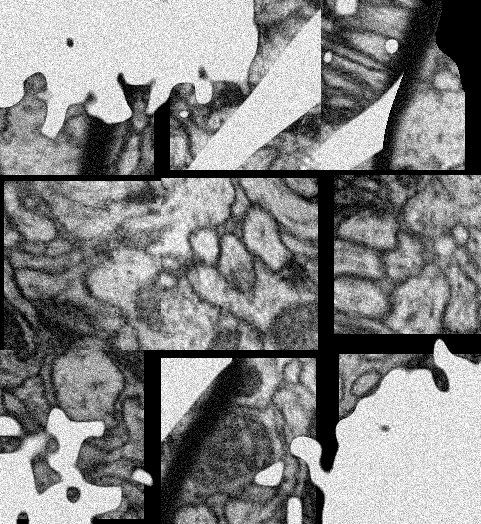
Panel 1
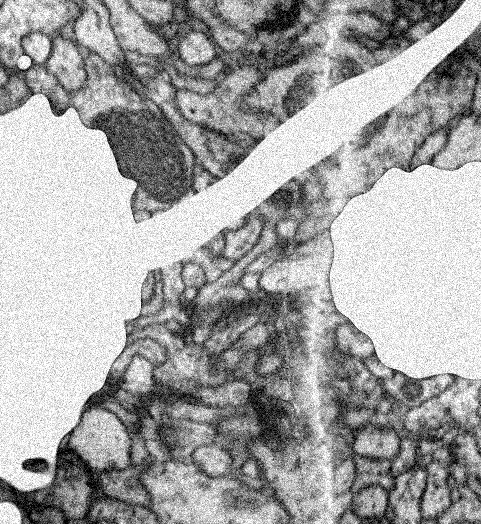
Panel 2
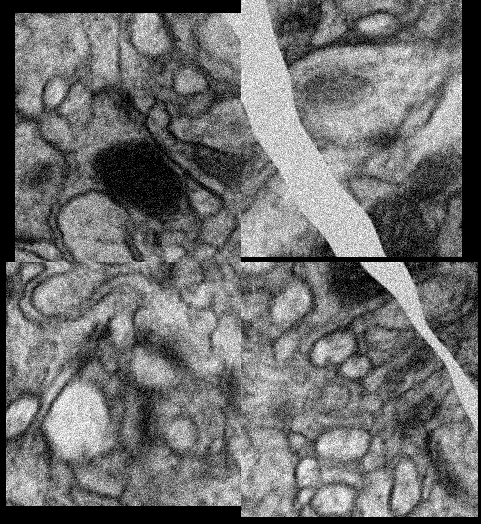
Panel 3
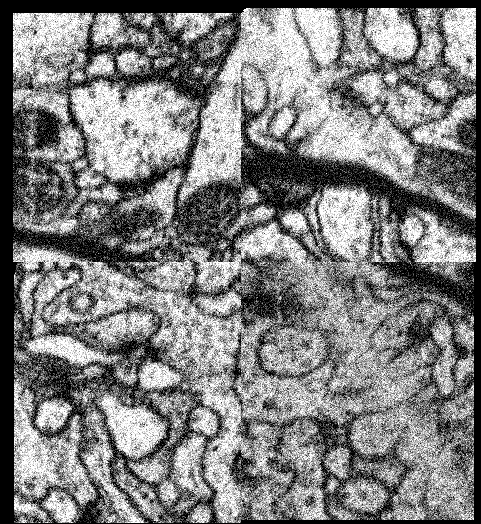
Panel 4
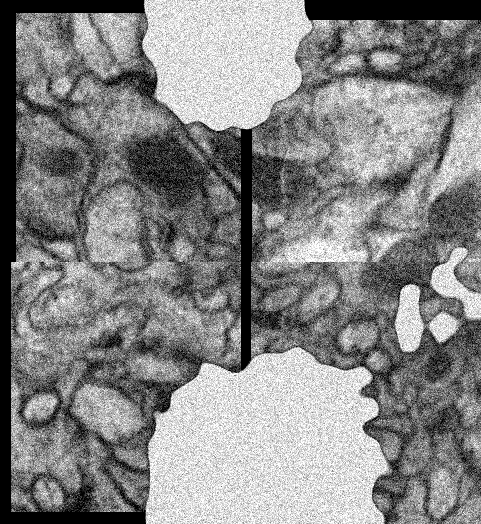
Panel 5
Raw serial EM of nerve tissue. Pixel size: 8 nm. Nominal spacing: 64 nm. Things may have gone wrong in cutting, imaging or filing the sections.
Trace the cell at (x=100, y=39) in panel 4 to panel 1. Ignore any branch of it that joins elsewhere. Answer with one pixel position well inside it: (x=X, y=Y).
(x=397, y=26)

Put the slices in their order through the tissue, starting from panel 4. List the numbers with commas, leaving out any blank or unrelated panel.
4, 5, 3, 2, 1

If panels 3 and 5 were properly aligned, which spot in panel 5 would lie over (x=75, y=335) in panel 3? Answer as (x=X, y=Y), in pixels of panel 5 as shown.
(x=82, y=344)

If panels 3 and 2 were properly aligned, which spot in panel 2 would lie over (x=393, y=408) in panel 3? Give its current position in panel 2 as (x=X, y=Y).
(x=416, y=414)

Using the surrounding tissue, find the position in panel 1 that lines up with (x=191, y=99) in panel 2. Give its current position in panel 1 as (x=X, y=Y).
(x=32, y=281)

